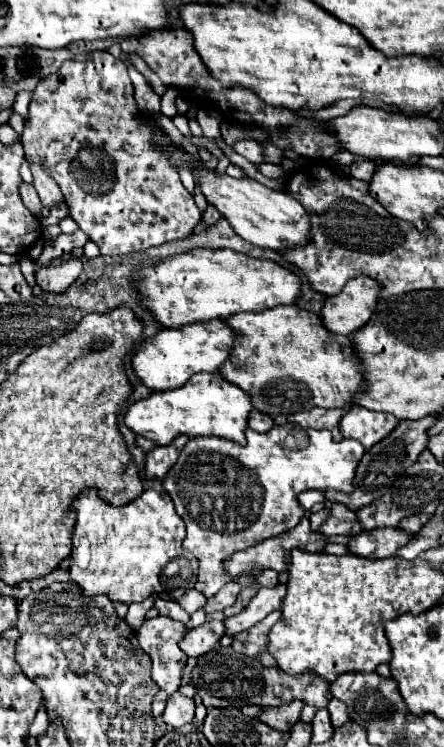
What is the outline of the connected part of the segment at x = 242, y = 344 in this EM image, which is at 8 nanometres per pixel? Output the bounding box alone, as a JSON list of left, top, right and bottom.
[219,306,363,416]

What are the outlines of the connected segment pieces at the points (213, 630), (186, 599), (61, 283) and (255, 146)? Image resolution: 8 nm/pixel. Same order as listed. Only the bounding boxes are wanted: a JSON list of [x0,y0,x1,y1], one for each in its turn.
[[179,620,225,658],[177,588,207,614],[35,258,81,294],[233,140,263,166]]

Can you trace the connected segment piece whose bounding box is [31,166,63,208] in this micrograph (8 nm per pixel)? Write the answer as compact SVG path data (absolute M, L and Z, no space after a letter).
M31 166L31 172L33 172L33 186L35 186L43 206L51 208L51 206L63 202L63 194L61 194L57 182L41 166Z

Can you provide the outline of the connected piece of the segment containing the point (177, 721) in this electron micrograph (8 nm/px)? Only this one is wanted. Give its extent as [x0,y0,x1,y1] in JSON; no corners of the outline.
[163,692,195,728]

